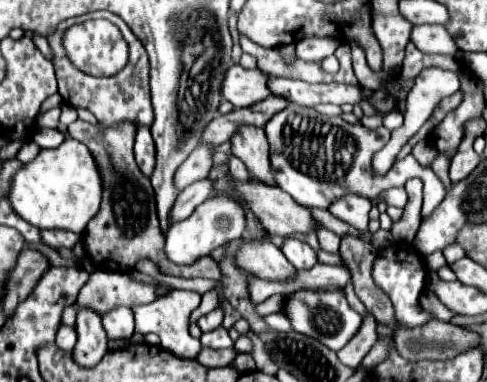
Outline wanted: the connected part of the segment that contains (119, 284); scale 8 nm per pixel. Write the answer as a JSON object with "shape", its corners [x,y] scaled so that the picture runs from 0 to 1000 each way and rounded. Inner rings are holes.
{"shape":[[[199,704],[183,720],[183,736],[162,762],[154,798],[162,804],[166,793],[183,793],[203,825],[211,825],[232,804],[273,804],[273,793],[298,793],[298,783],[322,783],[314,746],[285,741],[265,715],[228,709],[220,720],[216,709]]]}

